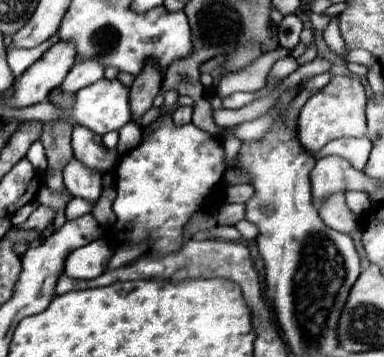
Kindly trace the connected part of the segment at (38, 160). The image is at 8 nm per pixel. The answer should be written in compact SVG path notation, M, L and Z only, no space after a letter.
M35 140L35 142L31 144L31 148L29 148L29 152L27 152L27 158L29 158L29 162L33 164L33 168L35 168L39 174L43 174L43 172L47 170L45 152L43 152L43 146L41 146L39 140Z

